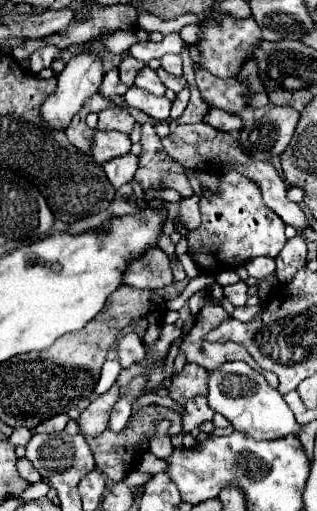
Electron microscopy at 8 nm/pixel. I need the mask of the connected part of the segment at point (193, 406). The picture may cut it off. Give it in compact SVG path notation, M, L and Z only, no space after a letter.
M197 396L185 402L185 416L187 416L187 426L183 426L185 432L191 432L193 428L199 428L205 420L213 418L213 410L209 408L205 396Z

